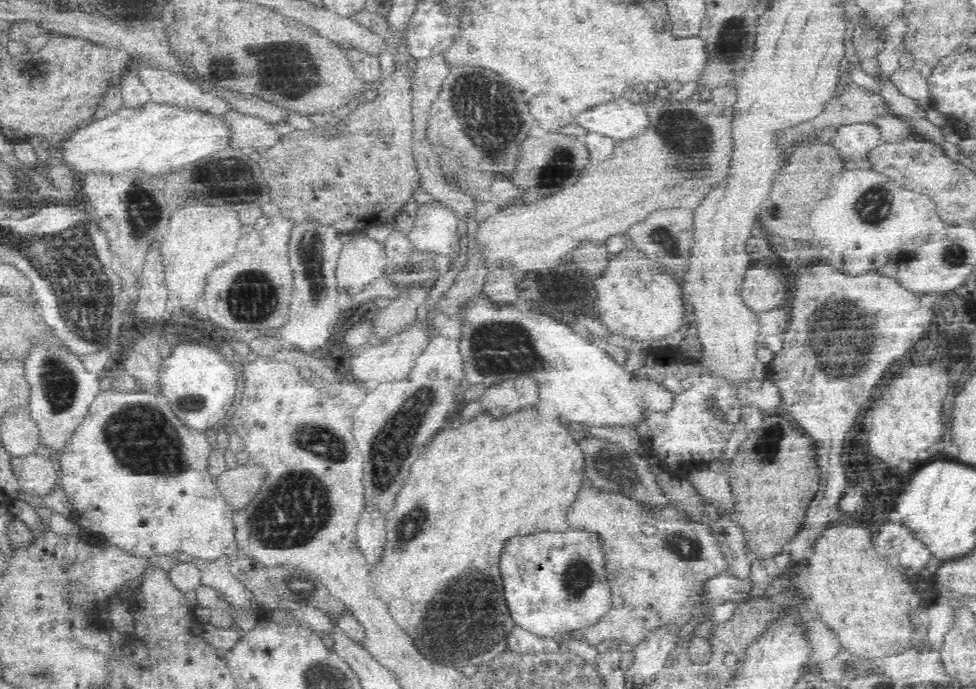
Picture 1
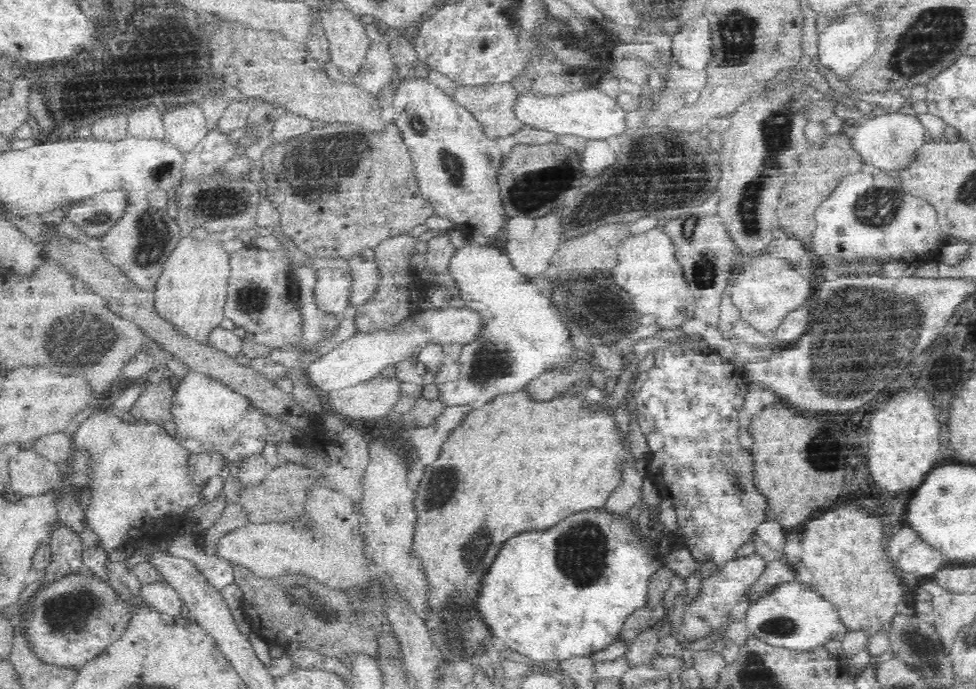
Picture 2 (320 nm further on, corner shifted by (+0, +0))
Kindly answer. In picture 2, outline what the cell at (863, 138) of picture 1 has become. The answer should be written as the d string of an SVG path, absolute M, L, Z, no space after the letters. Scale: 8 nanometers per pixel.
M914 114L871 115L861 125L848 129L851 147L861 156L862 162L876 166L880 172L897 172L906 168L913 161L915 150L925 143L924 127Z

